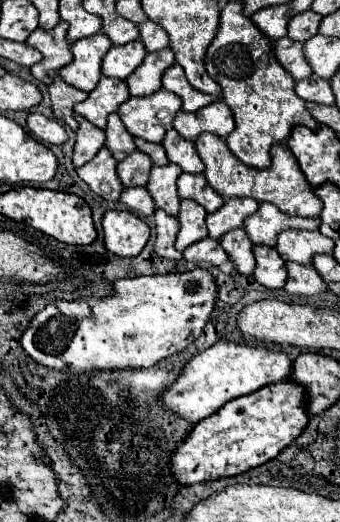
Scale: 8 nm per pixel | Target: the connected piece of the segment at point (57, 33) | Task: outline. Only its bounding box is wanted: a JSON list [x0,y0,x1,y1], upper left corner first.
[25,22,73,84]

